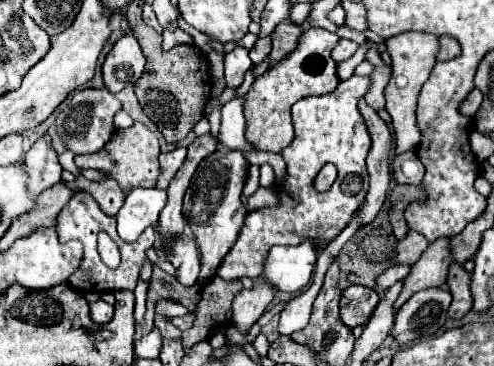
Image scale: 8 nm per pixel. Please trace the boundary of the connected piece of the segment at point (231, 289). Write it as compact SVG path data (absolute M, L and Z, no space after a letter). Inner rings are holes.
M219 276L211 278L205 284L201 292L201 300L195 310L195 324L191 330L183 334L185 350L189 350L193 344L201 340L207 340L209 332L213 330L213 324L219 324L219 326L231 324L231 302L241 288L243 288L241 280L225 282Z

